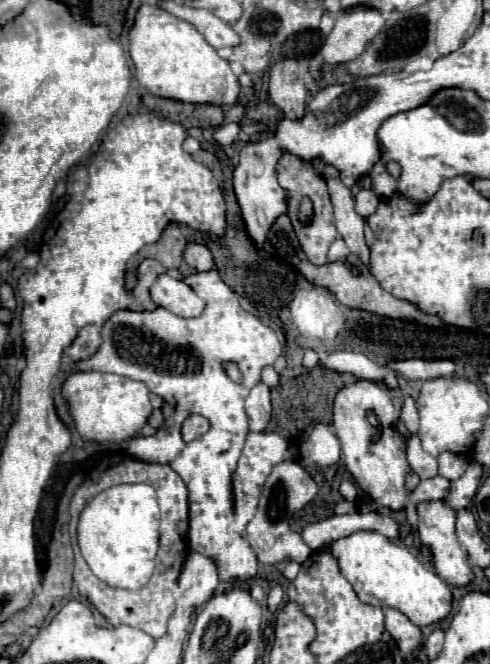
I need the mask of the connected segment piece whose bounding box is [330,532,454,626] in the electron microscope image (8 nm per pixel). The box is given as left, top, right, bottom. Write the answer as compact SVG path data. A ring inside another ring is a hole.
M356 532L332 542L330 550L338 558L340 570L348 582L352 586L362 586L362 602L398 608L416 626L430 626L450 616L454 602L450 586L440 580L438 574L424 568L404 546L390 542L386 536L376 532Z

